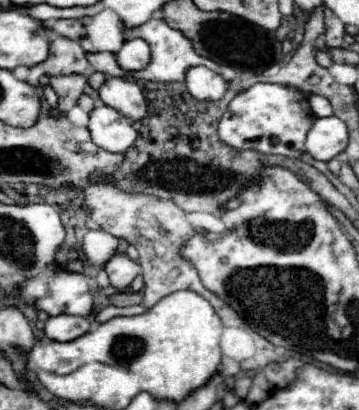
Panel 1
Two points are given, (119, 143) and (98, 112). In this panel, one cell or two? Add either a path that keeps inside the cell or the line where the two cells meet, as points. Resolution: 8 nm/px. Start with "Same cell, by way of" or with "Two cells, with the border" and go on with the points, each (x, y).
Same cell, by way of (98, 130)

